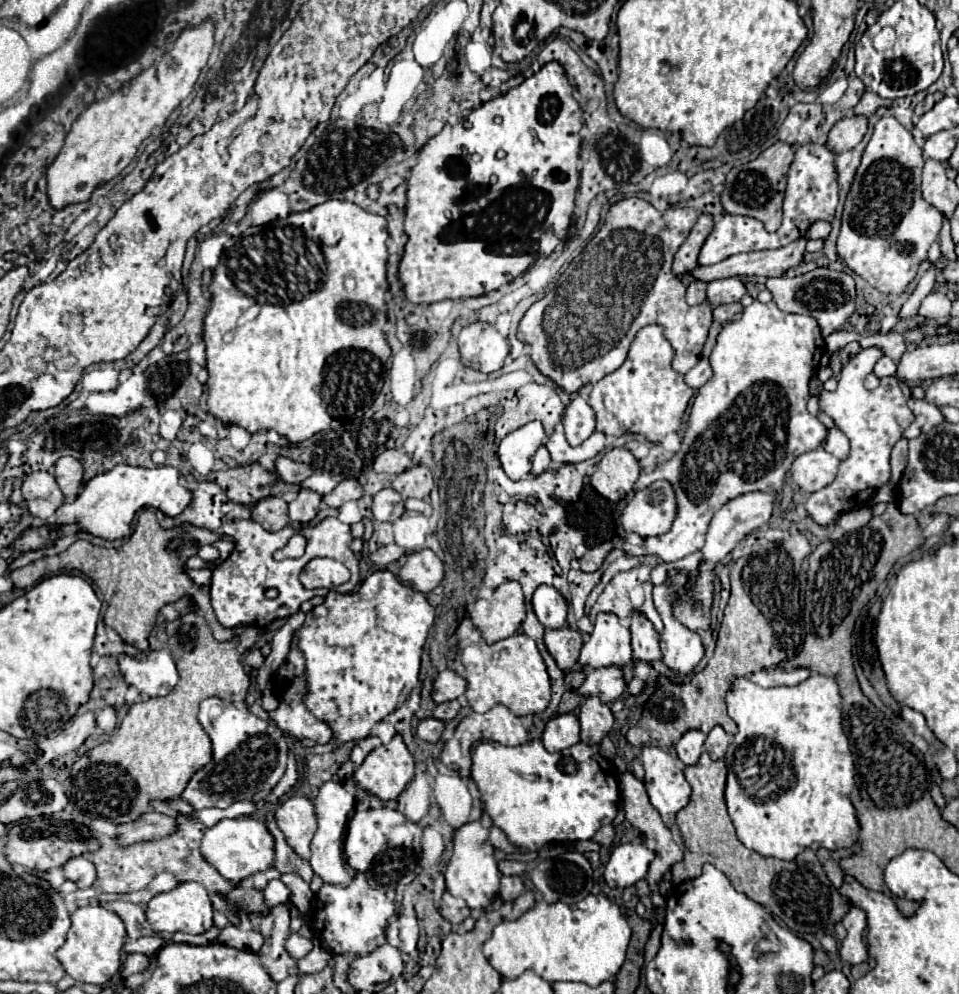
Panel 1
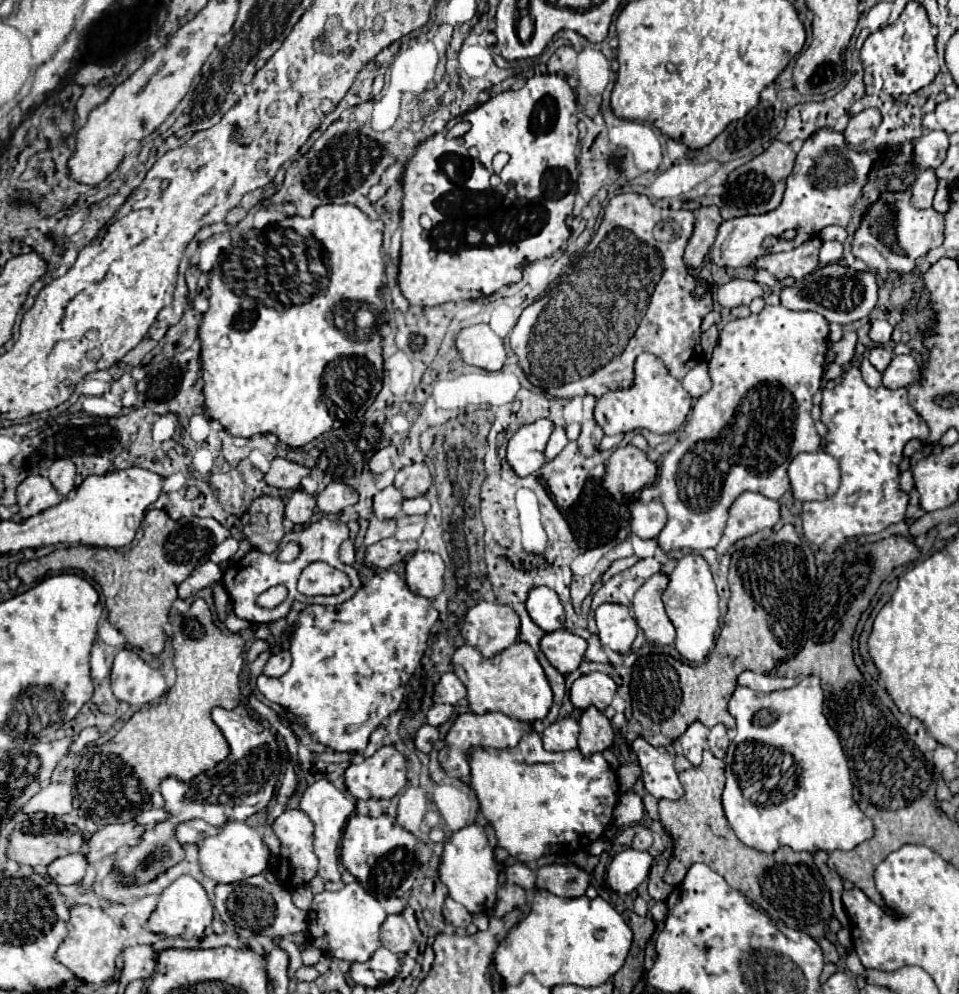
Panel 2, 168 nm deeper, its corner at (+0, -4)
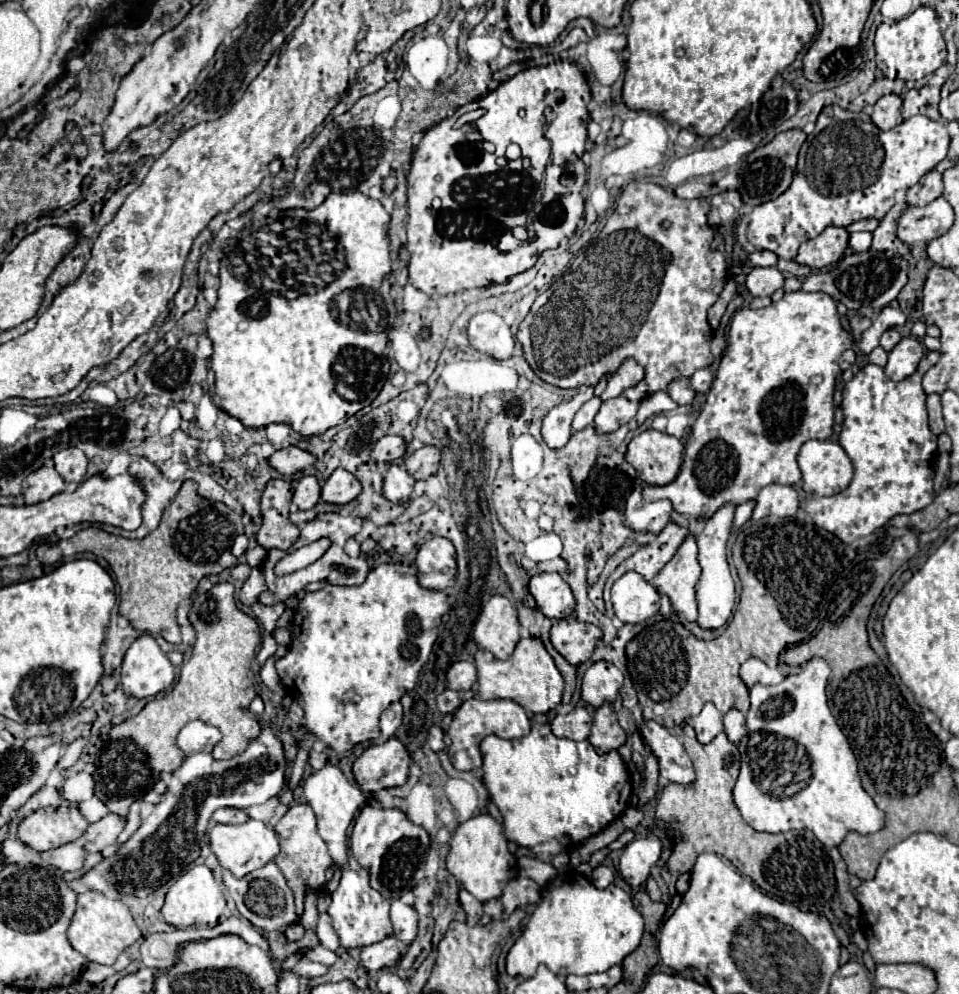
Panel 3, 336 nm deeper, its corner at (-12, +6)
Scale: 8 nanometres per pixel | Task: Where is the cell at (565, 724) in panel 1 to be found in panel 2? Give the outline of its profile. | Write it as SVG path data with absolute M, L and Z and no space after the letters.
M564 717L548 725L542 733L546 751L570 751L578 747L578 723L572 717Z

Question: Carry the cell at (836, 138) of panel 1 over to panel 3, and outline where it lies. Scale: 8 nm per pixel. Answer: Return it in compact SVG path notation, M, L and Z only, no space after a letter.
M896 93L884 95L882 99L876 101L874 113L872 113L872 123L880 129L892 129L902 117L902 97Z

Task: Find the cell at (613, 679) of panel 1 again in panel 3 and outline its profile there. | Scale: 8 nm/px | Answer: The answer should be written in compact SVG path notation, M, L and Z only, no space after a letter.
M598 661L590 665L584 673L582 699L592 707L600 707L602 703L614 703L622 681L624 675L612 663Z

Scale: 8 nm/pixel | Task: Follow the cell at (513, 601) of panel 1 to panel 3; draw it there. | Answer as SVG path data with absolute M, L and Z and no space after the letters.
M494 595L476 619L472 635L480 649L490 651L498 659L508 659L520 641L518 627L518 613L512 603L502 595Z

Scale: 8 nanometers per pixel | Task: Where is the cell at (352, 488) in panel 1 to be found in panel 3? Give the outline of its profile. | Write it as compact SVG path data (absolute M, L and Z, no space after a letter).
M336 469L322 487L322 499L334 505L346 505L354 501L362 491L360 481L346 469Z

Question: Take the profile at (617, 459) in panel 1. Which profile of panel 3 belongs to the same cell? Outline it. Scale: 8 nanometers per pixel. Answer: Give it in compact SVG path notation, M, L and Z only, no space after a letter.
M646 429L628 443L626 461L648 485L666 485L674 481L682 465L684 445L680 439Z

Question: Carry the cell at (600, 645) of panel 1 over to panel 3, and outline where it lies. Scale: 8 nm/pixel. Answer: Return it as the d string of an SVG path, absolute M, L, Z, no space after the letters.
M630 571L612 585L612 603L622 623L638 623L658 613L660 593L640 573Z

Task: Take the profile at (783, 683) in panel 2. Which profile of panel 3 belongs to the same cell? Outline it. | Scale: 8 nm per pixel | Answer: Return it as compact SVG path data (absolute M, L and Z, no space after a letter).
M748 659L742 667L740 667L740 679L746 683L746 687L750 685L756 685L756 683L762 683L762 685L776 685L784 679L786 675L776 671L776 669L770 669L764 661L760 659Z

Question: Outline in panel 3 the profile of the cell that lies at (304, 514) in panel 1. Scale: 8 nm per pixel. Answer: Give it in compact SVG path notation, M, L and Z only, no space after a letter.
M306 475L296 483L292 503L298 509L312 509L320 501L320 485L314 475Z

